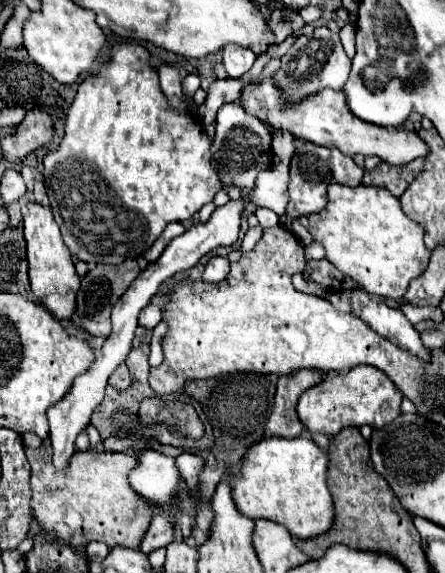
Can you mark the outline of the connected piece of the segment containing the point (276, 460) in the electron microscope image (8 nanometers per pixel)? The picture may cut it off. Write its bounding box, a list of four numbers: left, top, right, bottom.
[233,438,335,538]

